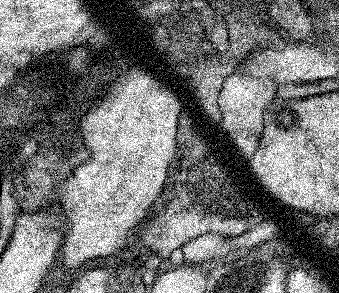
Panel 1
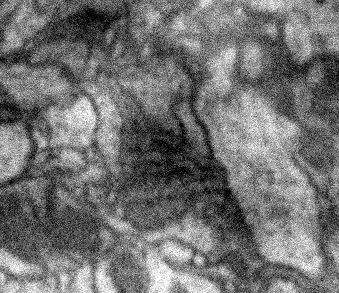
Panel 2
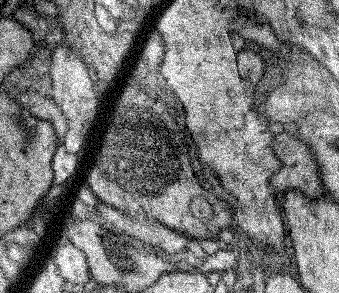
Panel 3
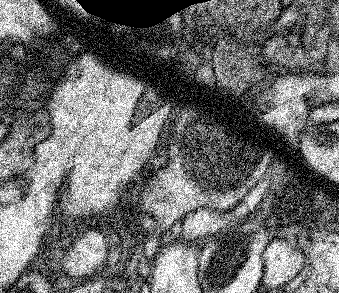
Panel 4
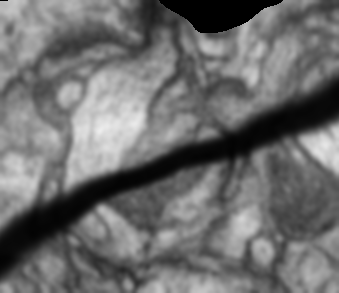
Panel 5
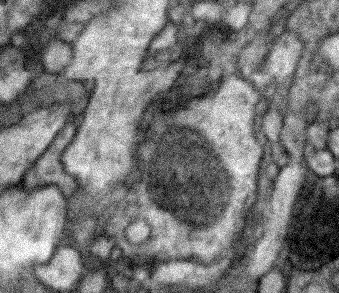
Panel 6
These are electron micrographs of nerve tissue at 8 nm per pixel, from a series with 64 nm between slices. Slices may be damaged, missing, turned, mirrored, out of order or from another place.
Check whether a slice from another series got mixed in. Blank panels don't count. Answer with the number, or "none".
none

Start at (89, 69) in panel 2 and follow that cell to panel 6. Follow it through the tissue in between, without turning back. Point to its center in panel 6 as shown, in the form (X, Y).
(236, 17)

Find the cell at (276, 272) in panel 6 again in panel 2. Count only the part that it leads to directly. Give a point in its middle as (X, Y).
(82, 290)

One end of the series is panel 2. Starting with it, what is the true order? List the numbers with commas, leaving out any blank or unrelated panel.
2, 1, 4, 3, 5, 6

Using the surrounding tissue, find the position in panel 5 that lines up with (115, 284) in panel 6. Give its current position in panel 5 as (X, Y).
(81, 279)

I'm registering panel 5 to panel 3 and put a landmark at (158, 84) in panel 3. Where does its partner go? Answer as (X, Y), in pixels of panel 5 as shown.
(148, 148)

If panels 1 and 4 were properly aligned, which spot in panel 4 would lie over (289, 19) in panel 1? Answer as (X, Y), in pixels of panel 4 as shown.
(289, 53)

